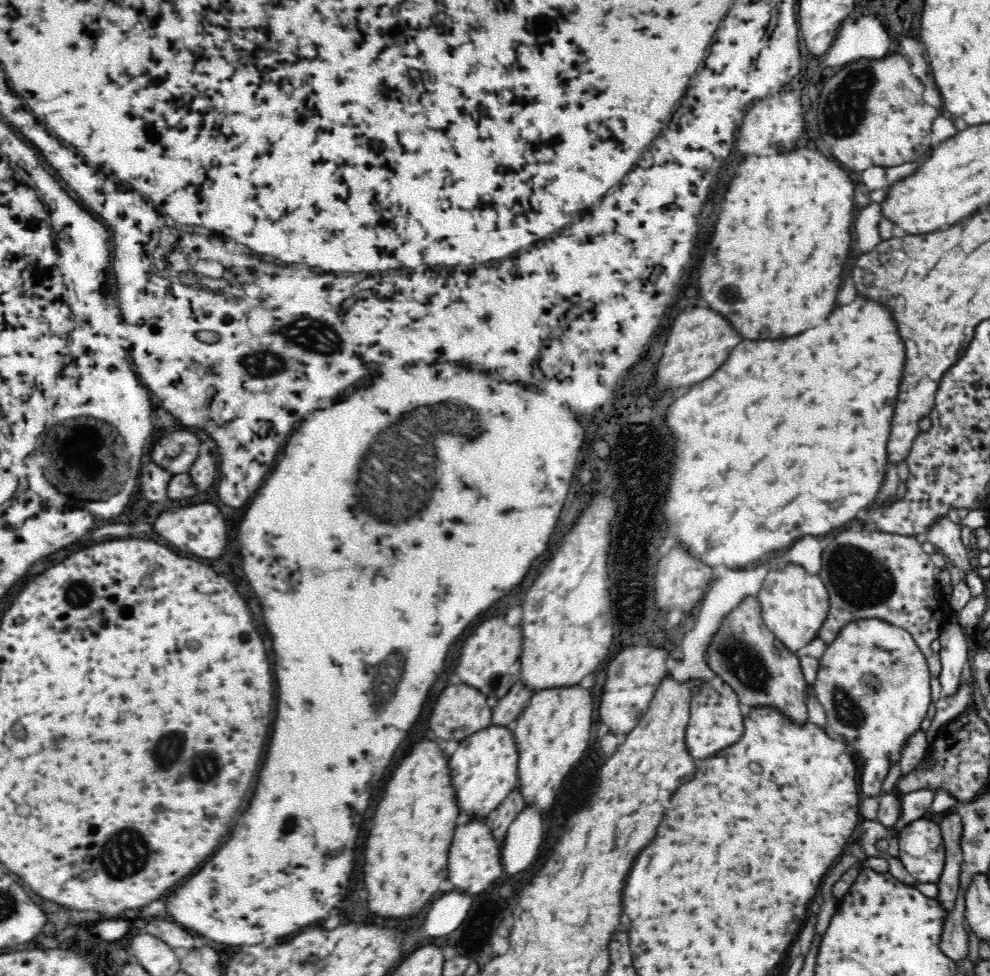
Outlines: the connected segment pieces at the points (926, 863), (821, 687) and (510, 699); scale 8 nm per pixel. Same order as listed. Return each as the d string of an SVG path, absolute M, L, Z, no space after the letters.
M923 817L907 824L898 834L899 855L916 882L937 883L945 865L941 828Z
M866 618L866 620L858 620L858 622L850 622L848 626L844 626L838 634L838 638L826 648L826 652L822 654L819 659L819 669L816 673L816 681L813 683L816 691L816 697L821 702L828 719L828 724L832 727L832 730L836 734L842 734L844 740L854 740L856 743L856 751L860 754L860 758L864 760L862 762L862 769L859 776L860 790L866 794L869 798L879 798L882 795L882 785L890 766L894 762L900 760L900 752L902 752L902 746L904 746L910 734L916 733L923 725L925 725L925 716L928 712L928 705L930 702L932 686L930 685L931 673L927 666L926 657L919 650L918 645L915 643L913 636L903 628L890 624L889 622L880 620L880 618Z
M521 681L516 682L508 690L508 694L502 700L498 700L498 704L492 708L492 723L500 726L511 726L523 712L524 704L530 700L532 695L532 690L529 687L526 687Z

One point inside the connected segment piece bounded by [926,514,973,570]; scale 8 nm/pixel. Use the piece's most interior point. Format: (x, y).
(944, 534)

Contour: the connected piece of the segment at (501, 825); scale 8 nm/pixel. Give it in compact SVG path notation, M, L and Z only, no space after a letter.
M516 786L508 794L508 797L485 817L498 841L502 840L502 836L507 833L512 821L526 805L527 803L522 797L522 789L520 789L520 786Z

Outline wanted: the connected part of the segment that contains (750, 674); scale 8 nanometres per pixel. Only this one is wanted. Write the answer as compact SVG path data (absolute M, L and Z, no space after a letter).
M746 596L720 618L720 626L712 632L706 644L707 666L730 686L738 700L748 706L773 706L792 721L802 724L809 718L804 691L807 683L802 674L799 656L778 640L766 626L761 604L756 596Z

